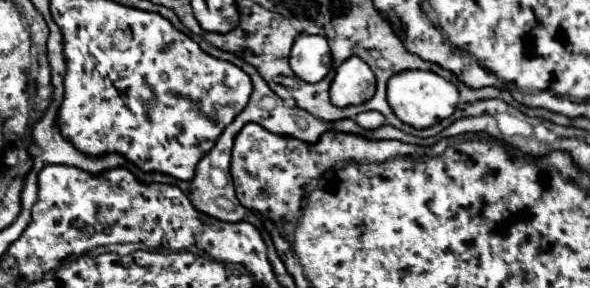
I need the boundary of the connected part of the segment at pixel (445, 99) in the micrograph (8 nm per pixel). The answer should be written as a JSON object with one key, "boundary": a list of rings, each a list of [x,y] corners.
{"boundary":[[[403,71],[389,79],[387,101],[403,123],[407,123],[415,129],[427,129],[453,115],[453,111],[459,103],[459,91],[453,83],[449,83],[447,79],[443,79],[431,71]]]}

